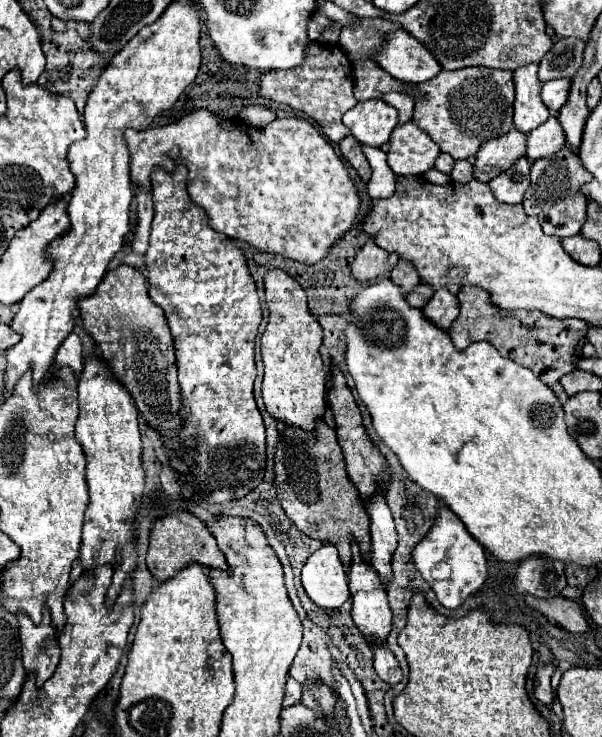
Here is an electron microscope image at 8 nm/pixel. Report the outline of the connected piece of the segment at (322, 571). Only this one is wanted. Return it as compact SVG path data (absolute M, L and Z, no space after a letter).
M332 544L316 550L302 568L302 586L308 598L322 608L340 608L350 600L348 576Z

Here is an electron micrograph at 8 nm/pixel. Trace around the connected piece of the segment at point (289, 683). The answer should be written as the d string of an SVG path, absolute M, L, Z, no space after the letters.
M288 676L288 680L286 680L286 694L284 694L282 706L288 708L288 706L300 702L300 696L302 696L302 684L296 682L292 676Z

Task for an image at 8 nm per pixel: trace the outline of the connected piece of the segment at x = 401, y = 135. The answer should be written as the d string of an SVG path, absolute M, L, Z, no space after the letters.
M414 122L398 124L390 136L388 166L398 176L422 176L434 166L440 148Z

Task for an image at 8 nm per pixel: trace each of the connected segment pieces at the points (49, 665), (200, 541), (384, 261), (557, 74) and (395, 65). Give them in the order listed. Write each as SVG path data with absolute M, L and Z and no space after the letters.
M48 610L40 624L28 620L28 616L16 616L20 624L20 642L22 642L22 660L26 672L38 674L38 684L52 676L60 660L60 646L56 632L52 628Z
M186 512L170 514L170 516L154 522L146 564L148 564L148 570L152 572L152 576L156 578L156 582L170 580L178 570L182 570L190 564L200 564L206 568L220 568L220 570L228 572L228 562L226 562L224 554L220 552L216 538L208 530L208 526L202 520L198 520L196 516L186 514Z
M372 238L362 246L362 250L356 254L352 264L352 278L356 282L368 282L386 276L398 262L396 254L388 254L386 250L378 248Z
M562 38L554 42L552 50L540 62L540 82L548 82L552 78L572 78L576 70L582 66L582 54L584 42L578 38Z
M396 30L388 36L384 50L376 56L376 62L396 80L412 84L426 82L442 70L440 62L428 52L428 48L406 30Z

